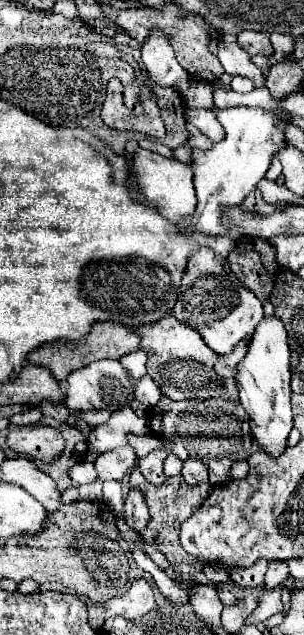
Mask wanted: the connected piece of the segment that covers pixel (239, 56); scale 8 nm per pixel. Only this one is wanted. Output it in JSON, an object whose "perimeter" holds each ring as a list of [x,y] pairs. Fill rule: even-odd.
{"perimeter":[[[223,35],[219,41],[219,61],[226,73],[249,77],[254,85],[266,85],[266,78],[261,75],[261,69],[252,61],[250,55],[239,47],[235,35]]]}

